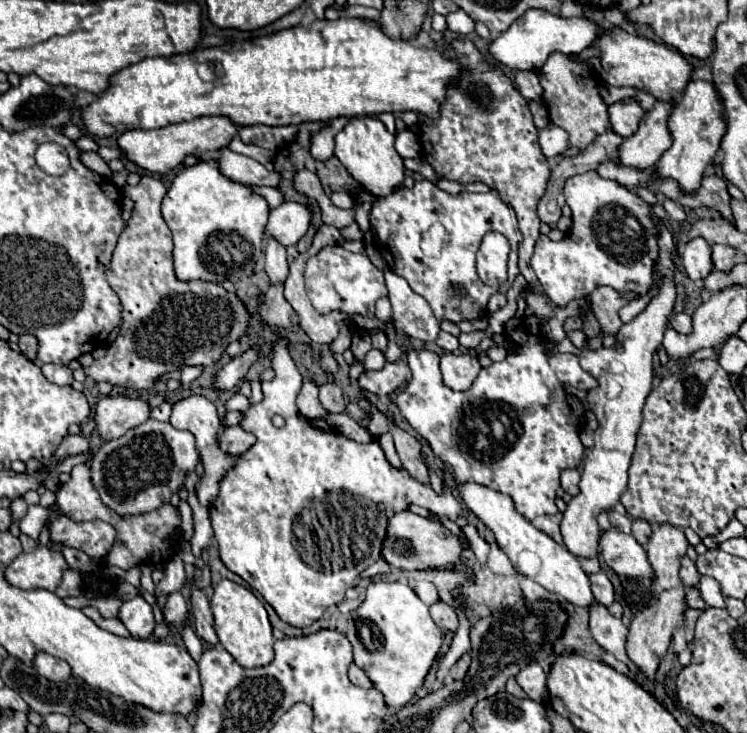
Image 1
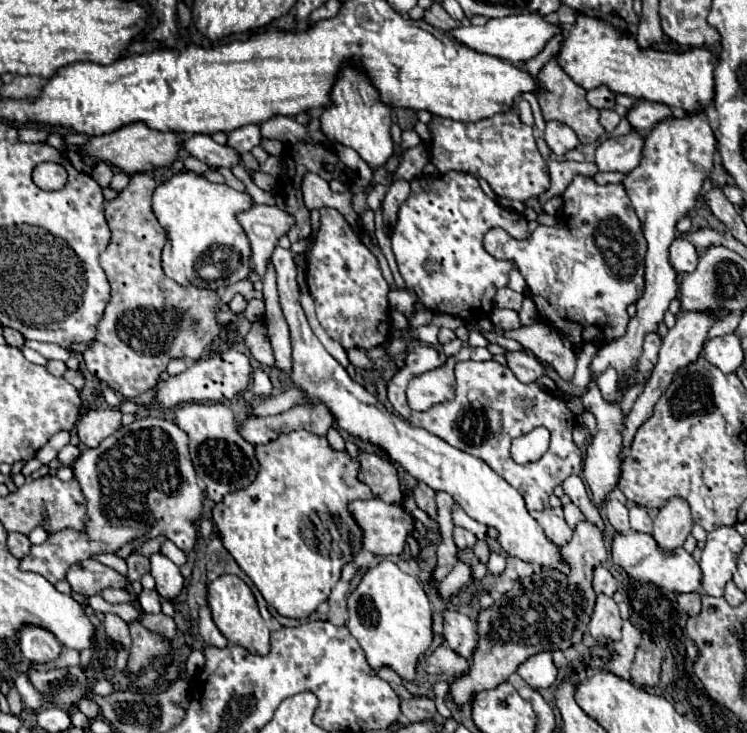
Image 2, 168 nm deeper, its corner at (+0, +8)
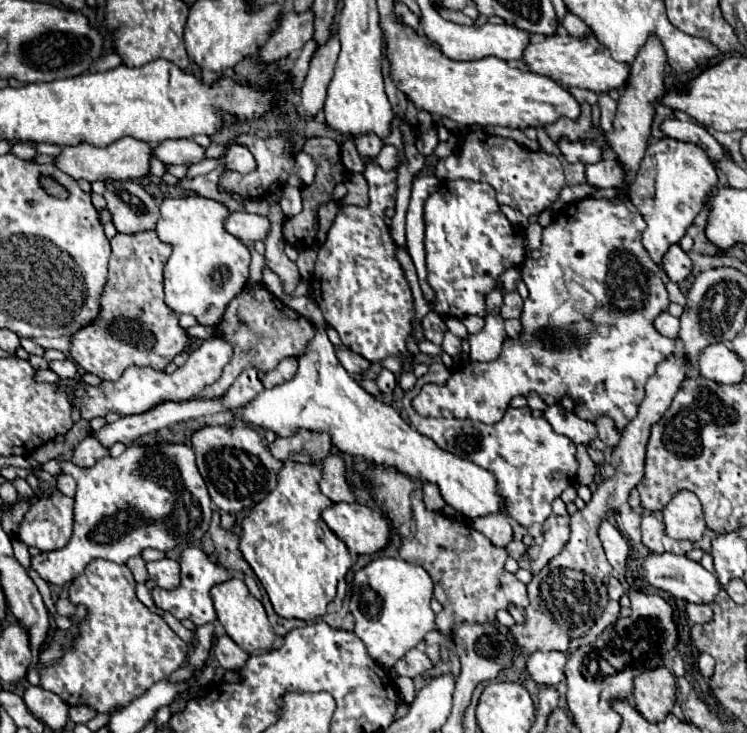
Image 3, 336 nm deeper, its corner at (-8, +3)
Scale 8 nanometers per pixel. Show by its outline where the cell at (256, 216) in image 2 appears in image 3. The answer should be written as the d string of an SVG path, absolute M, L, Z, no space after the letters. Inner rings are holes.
M232 212L224 228L242 242L256 242L268 236L268 218L250 212Z

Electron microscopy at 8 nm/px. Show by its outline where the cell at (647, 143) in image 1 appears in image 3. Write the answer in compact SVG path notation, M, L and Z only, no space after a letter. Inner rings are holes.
M612 154L602 156L600 162L586 166L586 182L598 188L616 188L624 180L624 172L620 172L620 164L612 160Z

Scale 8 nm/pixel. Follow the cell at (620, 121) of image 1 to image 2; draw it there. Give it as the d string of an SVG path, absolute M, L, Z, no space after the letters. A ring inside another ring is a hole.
M640 101L638 107L630 109L628 113L628 121L634 129L642 131L642 133L648 133L656 123L660 121L666 121L666 119L674 119L676 115L666 107L666 105L660 105L660 103L648 103L648 101Z

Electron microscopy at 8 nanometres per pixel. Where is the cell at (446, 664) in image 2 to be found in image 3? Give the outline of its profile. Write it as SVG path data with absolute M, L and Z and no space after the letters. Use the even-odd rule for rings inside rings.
M418 648L410 650L410 652L394 666L394 670L396 670L400 676L410 676L410 678L422 676L424 672L428 672L428 670L432 670L432 668L434 668L434 664L430 662L430 658L428 658L422 650L418 650Z

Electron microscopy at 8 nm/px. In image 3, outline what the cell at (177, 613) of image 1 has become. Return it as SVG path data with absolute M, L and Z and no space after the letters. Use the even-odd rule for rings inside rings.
M170 558L160 562L148 562L148 574L164 590L172 590L176 588L176 584L180 584L180 564Z

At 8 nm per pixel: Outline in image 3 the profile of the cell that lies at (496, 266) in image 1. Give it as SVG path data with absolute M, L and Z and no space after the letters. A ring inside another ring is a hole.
M590 196L564 206L552 226L546 226L542 232L542 256L538 260L526 260L522 268L522 280L530 290L520 316L524 326L522 338L506 340L502 354L492 362L468 362L452 372L444 384L424 384L420 394L412 400L416 412L420 412L420 416L454 416L492 424L504 416L514 396L526 396L534 390L546 404L560 402L564 394L570 394L574 402L582 402L582 406L574 406L580 418L594 422L596 416L604 414L614 418L618 430L624 430L636 416L644 398L646 380L656 372L658 362L676 352L676 340L658 334L652 326L652 320L666 310L670 300L662 282L662 270L642 246L640 236L644 228L644 218L630 200ZM582 320L588 320L592 326L582 326Z

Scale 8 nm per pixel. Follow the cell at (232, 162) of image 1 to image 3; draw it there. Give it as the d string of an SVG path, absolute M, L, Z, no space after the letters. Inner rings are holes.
M164 140L152 148L152 156L160 158L164 164L196 164L206 160L206 148L194 140Z

